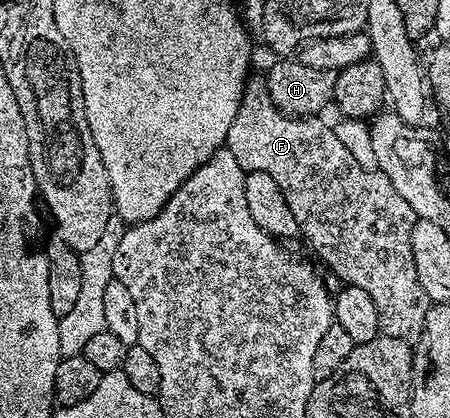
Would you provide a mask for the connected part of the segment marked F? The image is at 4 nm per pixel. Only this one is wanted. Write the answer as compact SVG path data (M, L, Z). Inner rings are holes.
M252 74L248 78L247 87L243 91L243 96L239 102L237 117L233 117L233 125L229 125L229 133L227 134L225 146L229 149L229 153L233 153L233 157L237 157L237 165L241 165L243 171L265 173L268 179L277 181L277 185L281 185L281 193L289 205L289 213L293 215L299 226L298 234L300 236L304 235L307 238L308 245L315 250L316 256L314 255L314 258L320 264L323 262L340 279L338 281L340 284L362 289L372 299L373 306L377 308L377 321L379 322L379 330L382 334L411 341L421 333L421 329L425 325L425 313L431 308L433 300L425 293L425 289L417 277L417 265L413 265L413 225L416 220L415 213L409 207L408 202L393 189L392 182L382 172L378 169L370 171L361 165L357 165L357 160L351 156L349 149L345 149L345 145L341 145L341 141L337 141L337 133L330 122L327 124L323 120L323 117L296 117L281 113L273 105L273 101L269 97L266 78L262 74Z

